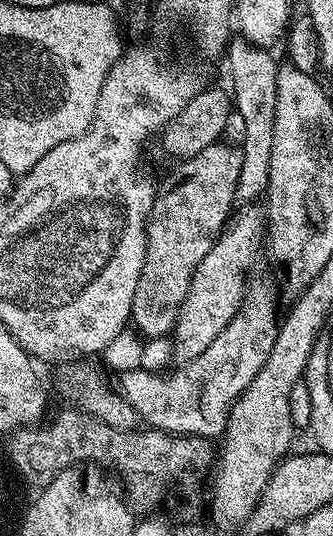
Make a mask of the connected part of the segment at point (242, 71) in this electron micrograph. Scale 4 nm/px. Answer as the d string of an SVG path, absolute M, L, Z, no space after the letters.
M237 34L230 39L227 45L227 60L229 56L229 76L233 79L231 87L232 107L244 119L247 126L245 140L239 145L243 154L243 170L239 172L239 186L237 187L237 204L249 206L257 199L264 197L269 191L271 178L271 146L275 142L275 98L277 97L277 70L279 60L273 57L274 53L267 48L255 46L244 36Z

